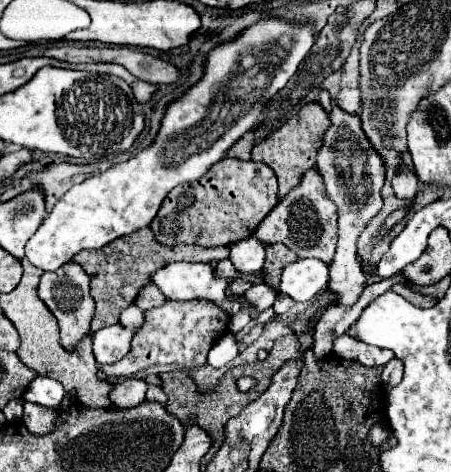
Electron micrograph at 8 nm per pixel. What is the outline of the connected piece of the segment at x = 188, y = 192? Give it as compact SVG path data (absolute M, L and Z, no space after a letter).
M224 159L218 167L212 167L196 183L184 183L174 187L164 199L150 229L158 243L180 245L196 243L202 247L230 245L246 235L252 235L258 223L278 203L278 181L274 171L266 163Z

